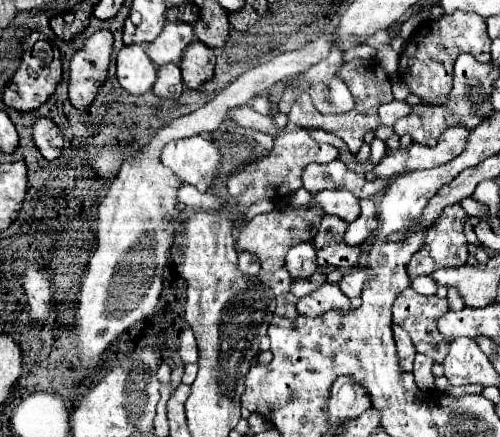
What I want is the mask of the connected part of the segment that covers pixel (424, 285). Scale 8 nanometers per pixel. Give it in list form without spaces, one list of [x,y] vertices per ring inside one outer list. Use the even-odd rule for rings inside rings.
[[[421,276],[412,280],[411,287],[414,290],[417,290],[419,294],[423,294],[425,296],[432,296],[437,292],[437,285],[429,276]]]

